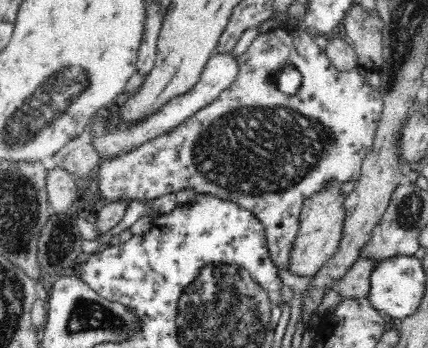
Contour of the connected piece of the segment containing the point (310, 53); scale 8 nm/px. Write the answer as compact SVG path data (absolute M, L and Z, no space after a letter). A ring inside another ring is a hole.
M285 25L279 28L259 34L247 48L238 57L239 73L235 81L224 89L205 107L199 107L197 111L193 111L191 115L187 115L183 121L175 123L173 127L167 127L165 131L161 131L159 135L151 137L149 141L142 142L139 146L130 152L122 153L118 157L104 159L98 169L99 191L103 201L117 200L118 198L137 198L138 201L147 199L154 201L156 198L163 197L168 194L176 194L184 189L191 189L195 194L205 195L206 197L215 197L220 201L227 201L250 215L255 217L261 225L259 236L264 240L264 247L267 249L270 259L277 267L288 267L288 252L292 245L292 236L298 229L298 216L300 215L301 207L309 199L313 199L315 195L321 193L329 193L330 191L338 191L341 184L348 181L359 183L361 179L362 163L368 151L373 147L375 136L378 133L380 123L382 121L382 113L384 110L384 99L382 92L375 89L365 76L365 69L360 66L353 69L339 69L329 59L325 49L317 46L311 35L307 34L307 30L303 26ZM281 63L294 63L303 74L303 87L296 96L281 95L276 85L266 83L268 77L273 77L275 69Z

